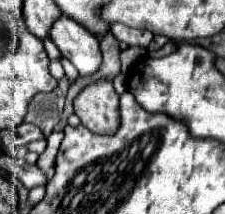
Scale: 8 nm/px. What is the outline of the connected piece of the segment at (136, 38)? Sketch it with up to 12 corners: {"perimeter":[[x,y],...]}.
{"perimeter":[[114,23],[110,31],[126,45],[148,47],[150,31]]}

